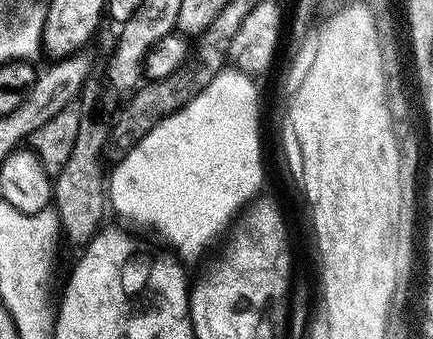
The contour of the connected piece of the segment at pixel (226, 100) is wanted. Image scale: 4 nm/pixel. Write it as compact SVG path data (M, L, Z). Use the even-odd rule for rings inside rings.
M223 69L217 73L212 81L200 93L198 93L188 104L178 109L172 115L160 120L154 125L120 163L111 168L106 179L106 199L116 210L116 215L120 219L125 219L128 223L133 223L136 227L145 227L148 231L153 231L156 235L161 235L170 246L176 247L175 254L181 260L196 259L224 230L233 226L234 220L261 194L260 186L264 183L264 159L260 156L260 91L256 88L257 80L244 71L235 69Z

